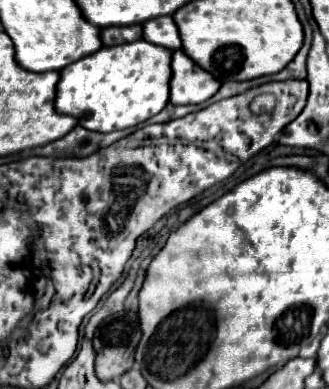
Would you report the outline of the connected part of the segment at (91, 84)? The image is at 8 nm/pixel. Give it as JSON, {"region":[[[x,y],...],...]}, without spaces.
{"region":[[[136,41],[128,45],[114,45],[112,49],[102,47],[96,53],[82,57],[80,61],[68,65],[68,69],[60,71],[60,81],[56,85],[56,99],[54,107],[60,115],[70,115],[78,121],[88,131],[98,131],[98,133],[112,133],[118,129],[128,129],[136,127],[156,113],[160,113],[170,95],[170,59],[172,51],[170,49],[160,49],[148,41]]]}

